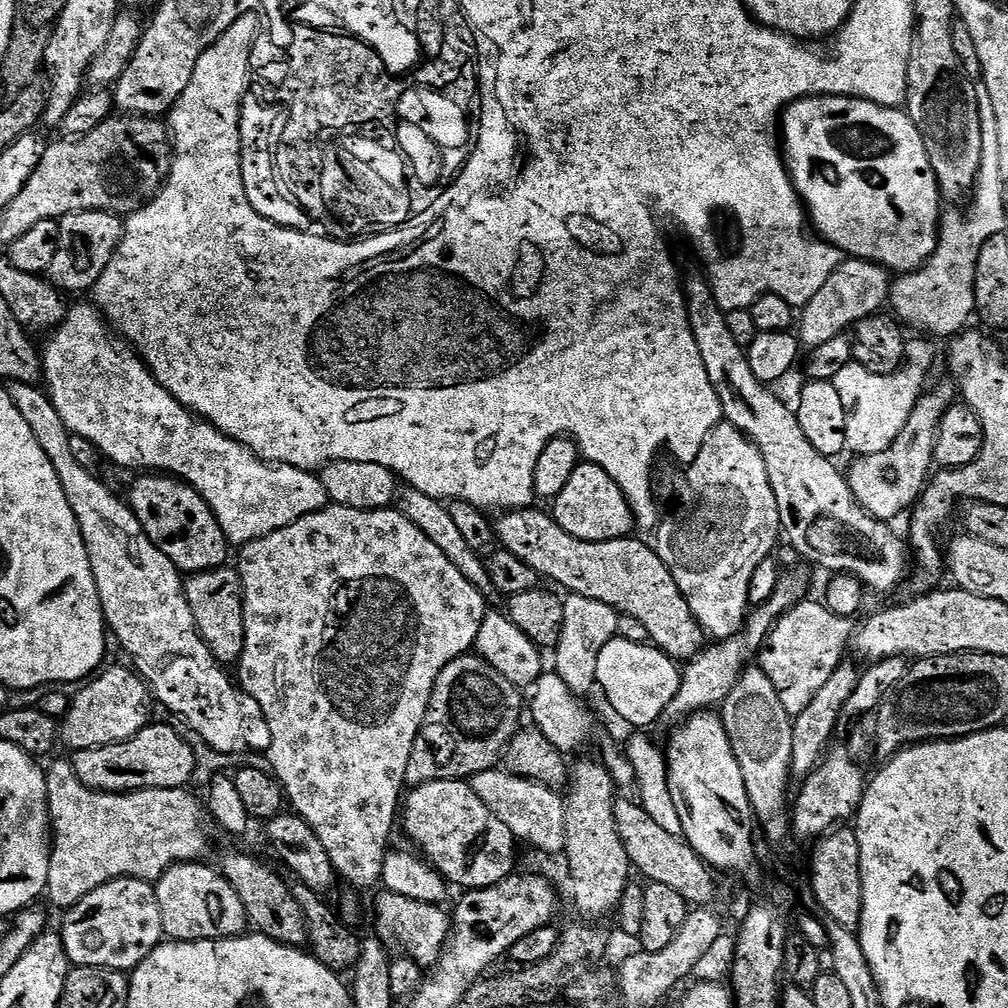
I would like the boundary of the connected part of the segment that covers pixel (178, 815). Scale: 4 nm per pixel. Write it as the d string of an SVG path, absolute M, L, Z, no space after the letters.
M64 759L47 765L46 790L52 841L46 900L59 910L74 907L79 900L86 898L86 894L90 894L90 890L111 880L123 880L129 876L135 880L155 882L166 869L173 868L175 864L203 861L208 852L208 832L204 829L206 812L201 801L199 804L187 787L93 792L78 779L71 763Z

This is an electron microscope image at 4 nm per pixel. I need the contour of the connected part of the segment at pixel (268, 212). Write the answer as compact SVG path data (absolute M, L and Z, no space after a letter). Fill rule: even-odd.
M248 92L244 95L244 100L240 105L239 118L239 138L240 138L240 165L242 166L243 185L246 189L246 196L250 201L250 206L266 218L267 221L274 222L286 229L294 229L304 232L308 223L306 223L311 213L304 215L304 220L292 220L292 208L288 208L286 200L276 200L276 188L272 188L272 167L270 166L267 150L271 147L269 138L277 131L276 124L278 120L278 110L276 104L264 102L260 104L259 98L254 92Z

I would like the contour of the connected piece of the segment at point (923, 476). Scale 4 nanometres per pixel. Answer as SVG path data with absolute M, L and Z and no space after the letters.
M940 384L933 392L925 391L914 406L906 426L902 426L902 434L898 434L898 438L894 438L886 450L853 459L852 469L847 469L848 485L854 498L876 520L892 522L895 516L902 515L904 511L905 515L919 500L934 468L936 439L944 412L952 407L958 396L957 389L953 388Z

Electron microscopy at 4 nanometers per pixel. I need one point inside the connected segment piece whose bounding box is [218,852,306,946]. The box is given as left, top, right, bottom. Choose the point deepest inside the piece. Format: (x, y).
(268, 901)

